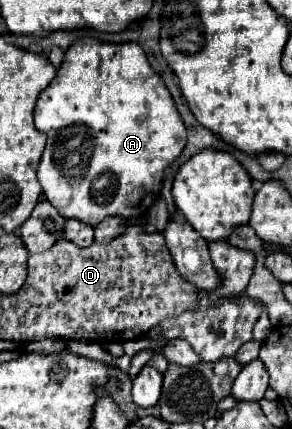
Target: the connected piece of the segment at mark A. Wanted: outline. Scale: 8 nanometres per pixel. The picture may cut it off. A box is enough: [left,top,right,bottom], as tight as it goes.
[34,38,186,226]

